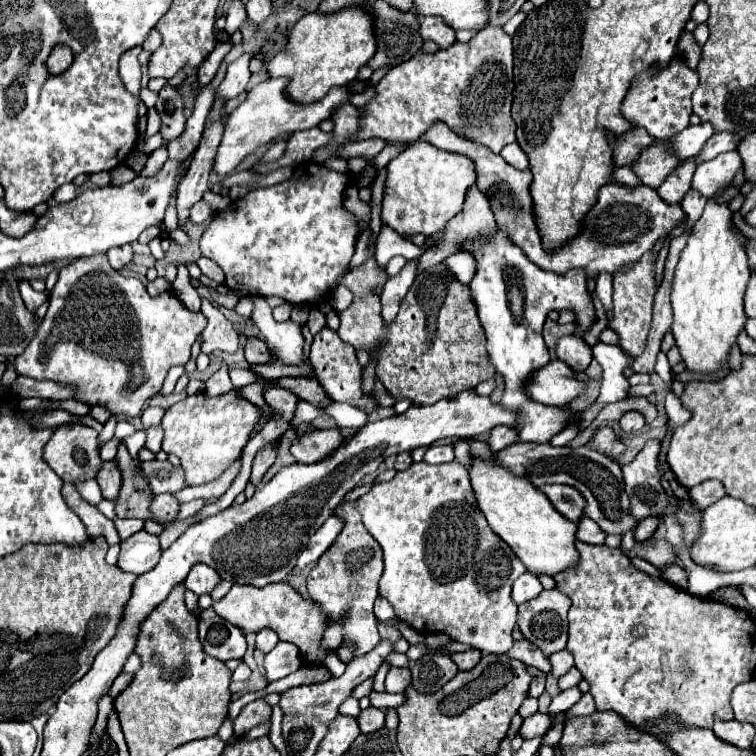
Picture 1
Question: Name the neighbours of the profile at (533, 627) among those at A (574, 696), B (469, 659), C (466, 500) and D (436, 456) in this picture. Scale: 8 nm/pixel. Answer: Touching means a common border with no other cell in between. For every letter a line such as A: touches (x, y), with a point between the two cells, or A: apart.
A: apart
B: apart
C: touches (516, 616)
D: apart

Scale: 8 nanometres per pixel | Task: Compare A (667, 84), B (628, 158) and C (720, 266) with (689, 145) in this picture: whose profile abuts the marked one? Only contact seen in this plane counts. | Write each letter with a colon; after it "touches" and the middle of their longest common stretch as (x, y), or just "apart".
A: touches (678, 132)
B: apart
C: apart

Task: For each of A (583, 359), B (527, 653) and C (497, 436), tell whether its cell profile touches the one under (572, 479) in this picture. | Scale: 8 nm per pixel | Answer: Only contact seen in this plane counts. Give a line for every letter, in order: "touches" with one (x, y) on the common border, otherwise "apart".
A: apart
B: apart
C: touches (506, 446)

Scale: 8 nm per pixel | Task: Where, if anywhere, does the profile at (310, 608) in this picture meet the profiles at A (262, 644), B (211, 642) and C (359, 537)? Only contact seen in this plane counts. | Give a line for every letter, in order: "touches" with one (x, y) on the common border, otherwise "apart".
A: touches (271, 630)
B: touches (228, 621)
C: touches (321, 609)

